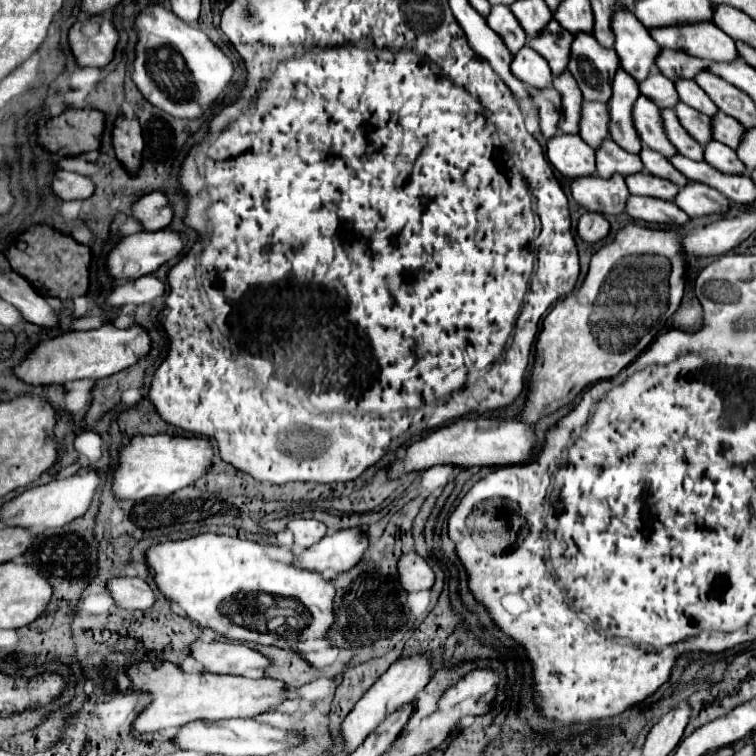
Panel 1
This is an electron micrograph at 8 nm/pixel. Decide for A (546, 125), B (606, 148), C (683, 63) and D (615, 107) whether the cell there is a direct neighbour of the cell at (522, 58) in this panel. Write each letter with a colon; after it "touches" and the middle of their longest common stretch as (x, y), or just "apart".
A: touches (539, 87)
B: apart
C: apart
D: apart

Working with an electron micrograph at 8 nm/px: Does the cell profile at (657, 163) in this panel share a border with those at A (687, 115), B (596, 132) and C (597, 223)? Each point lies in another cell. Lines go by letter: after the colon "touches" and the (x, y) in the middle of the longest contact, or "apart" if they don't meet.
A: apart
B: apart
C: apart

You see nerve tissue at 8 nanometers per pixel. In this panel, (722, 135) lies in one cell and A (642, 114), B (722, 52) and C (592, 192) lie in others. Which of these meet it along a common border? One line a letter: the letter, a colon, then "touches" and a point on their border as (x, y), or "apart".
A: apart
B: apart
C: apart

